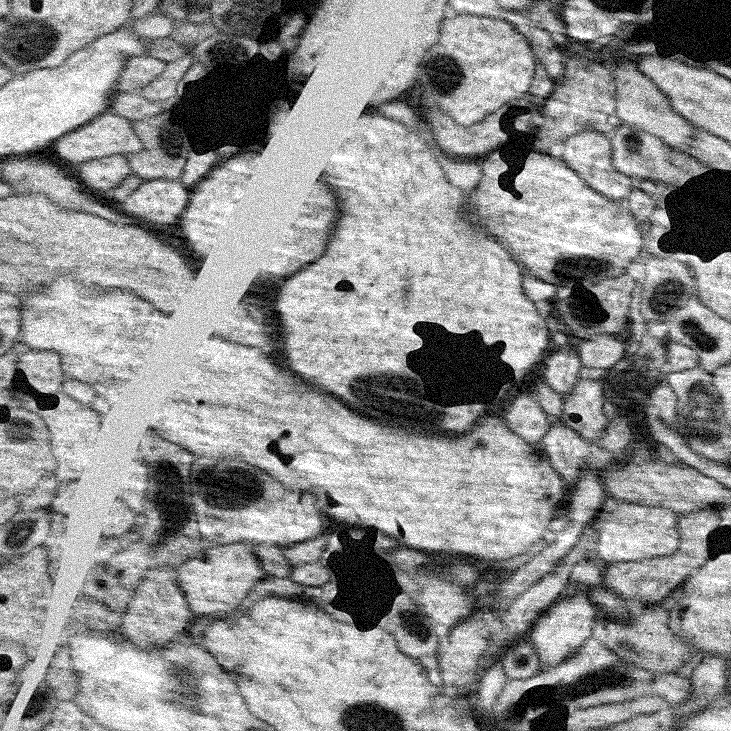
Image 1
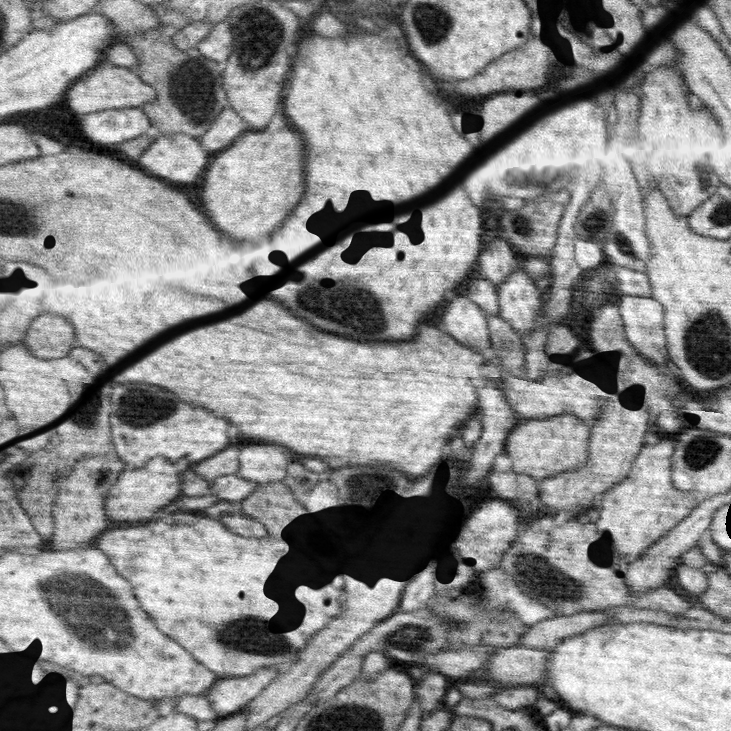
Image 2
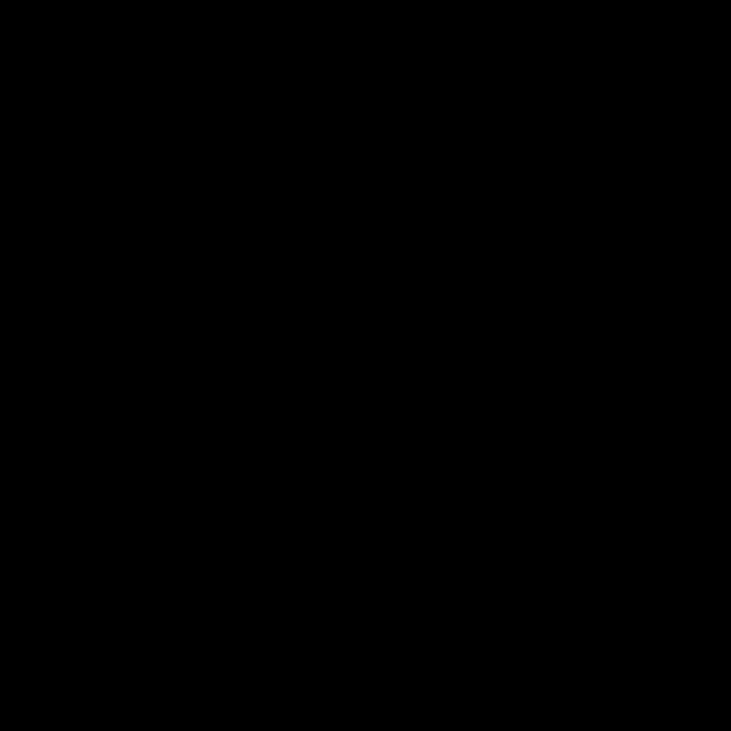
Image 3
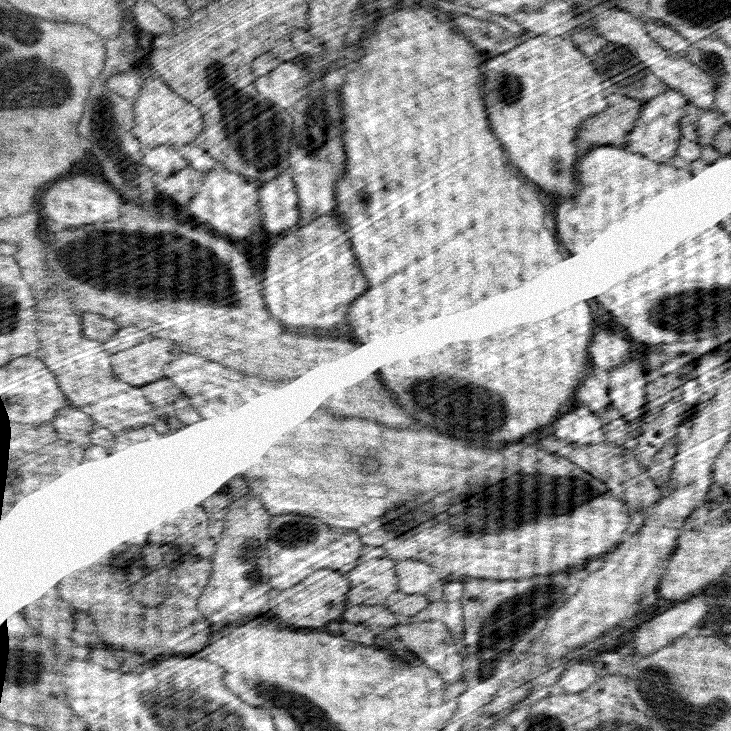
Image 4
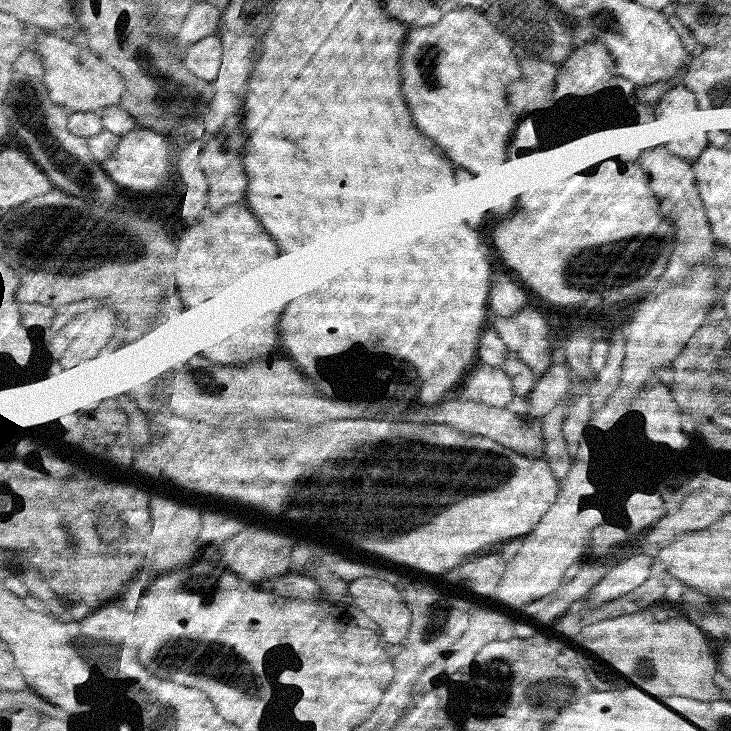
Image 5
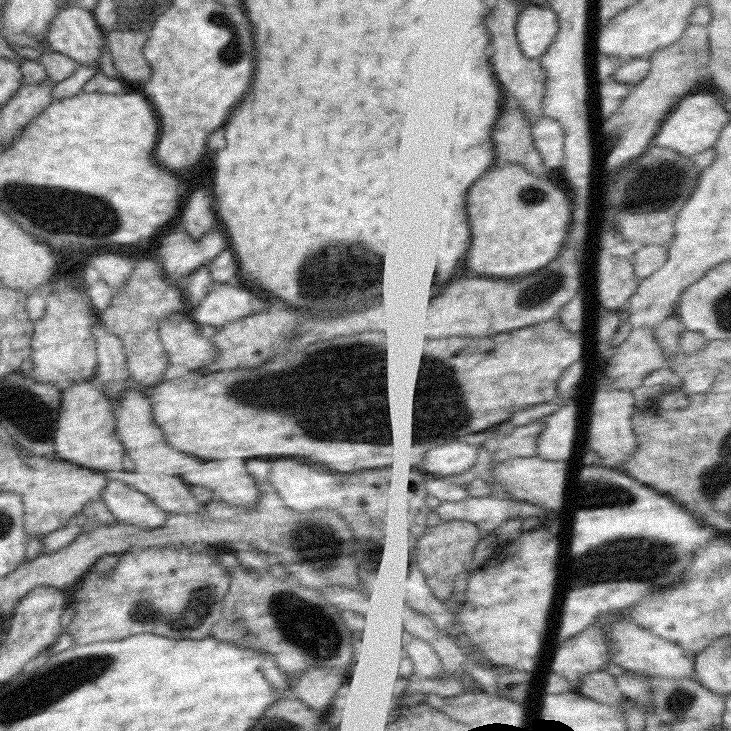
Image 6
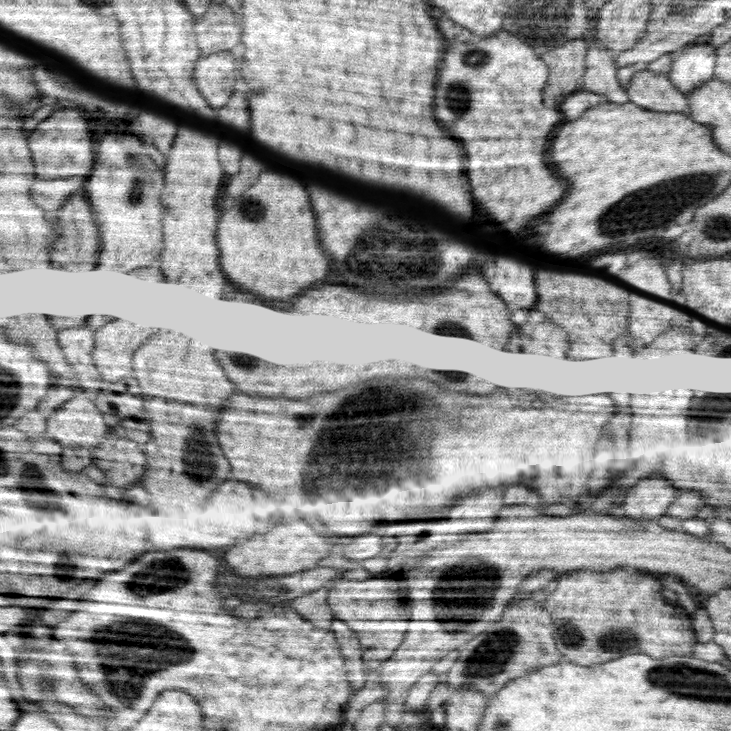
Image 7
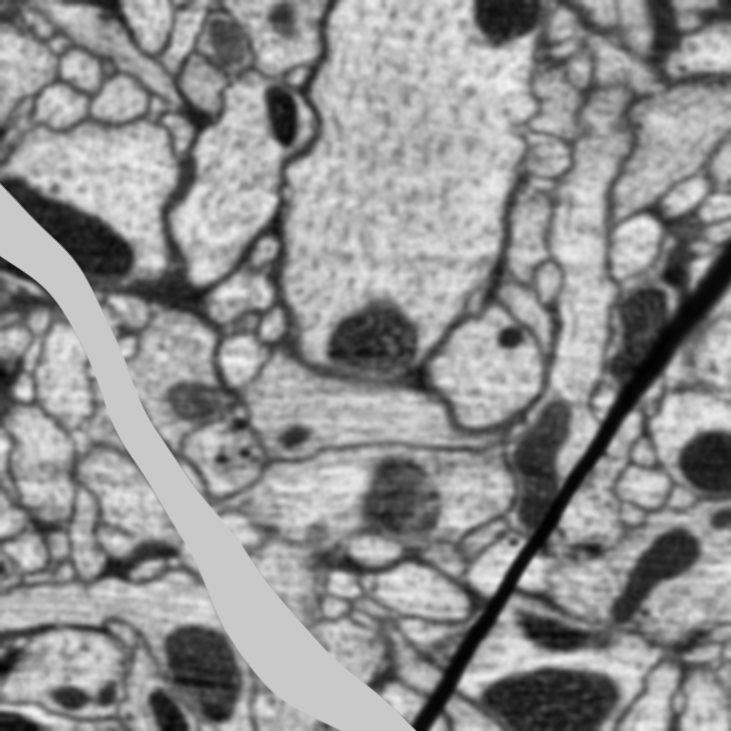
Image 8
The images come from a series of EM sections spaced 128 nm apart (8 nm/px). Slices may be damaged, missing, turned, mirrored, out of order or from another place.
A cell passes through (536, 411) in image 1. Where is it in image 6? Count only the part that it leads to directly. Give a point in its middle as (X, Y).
(228, 304)

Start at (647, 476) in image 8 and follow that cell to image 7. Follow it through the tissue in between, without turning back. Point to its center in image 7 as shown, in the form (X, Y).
(78, 424)

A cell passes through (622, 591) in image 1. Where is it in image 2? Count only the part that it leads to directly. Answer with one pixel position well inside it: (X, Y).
(614, 438)

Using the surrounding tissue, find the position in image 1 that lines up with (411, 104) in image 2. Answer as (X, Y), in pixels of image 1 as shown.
(424, 158)

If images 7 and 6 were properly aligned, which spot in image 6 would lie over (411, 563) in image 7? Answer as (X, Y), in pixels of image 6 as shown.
(374, 507)

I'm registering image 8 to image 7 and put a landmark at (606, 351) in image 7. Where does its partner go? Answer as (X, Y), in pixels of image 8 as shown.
(109, 453)

